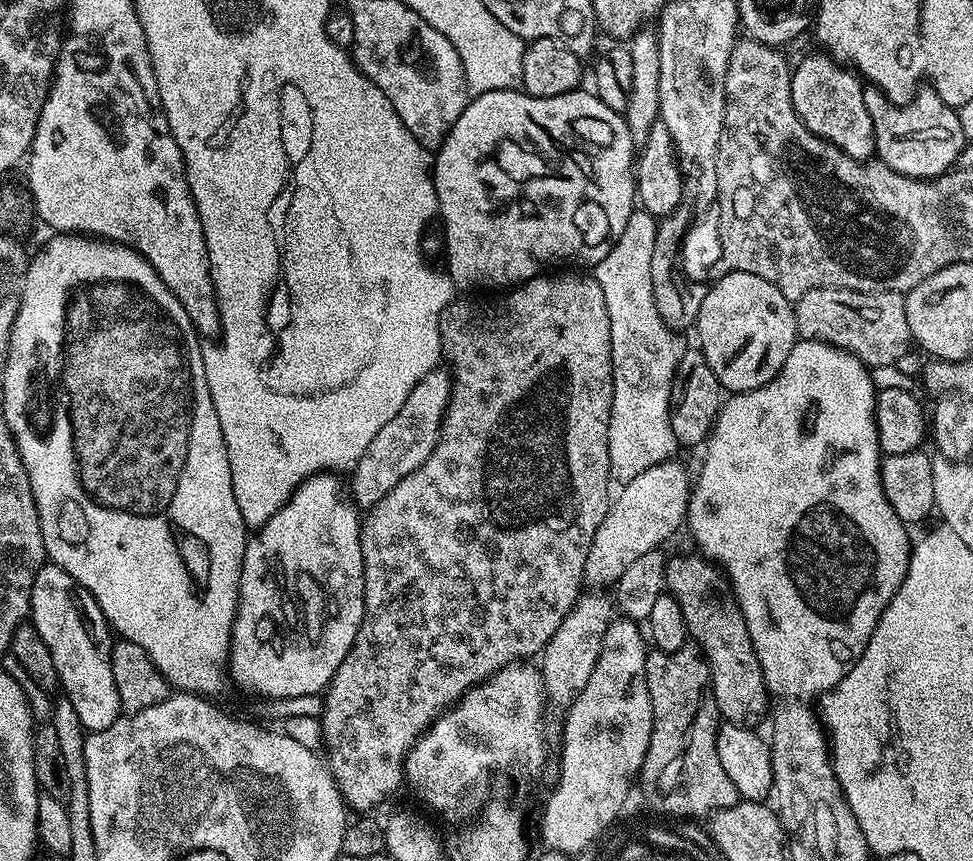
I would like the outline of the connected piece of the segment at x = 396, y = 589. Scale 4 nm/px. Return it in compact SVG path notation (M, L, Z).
M568 270L565 276L548 276L541 274L535 276L532 280L527 280L525 284L519 285L515 290L505 291L503 294L496 294L493 300L460 300L453 299L452 303L446 306L446 310L440 319L440 346L443 359L448 360L447 367L450 369L452 382L452 396L448 399L448 409L444 412L444 423L440 425L440 441L434 446L430 458L418 466L386 498L382 498L373 508L367 509L363 513L360 521L360 541L362 542L362 562L364 563L364 617L358 626L358 634L354 638L354 646L346 658L342 658L342 666L334 674L334 678L328 684L323 693L324 710L322 721L324 720L324 744L328 747L328 756L326 752L326 763L332 769L332 776L336 779L336 784L340 787L340 794L344 798L344 803L349 809L357 813L368 814L376 808L399 784L405 783L404 778L404 760L408 757L408 752L416 744L417 738L433 724L441 712L449 709L452 705L465 696L468 689L481 684L482 681L502 670L508 664L515 664L517 661L524 662L529 658L535 657L543 652L544 648L550 642L550 638L562 626L566 614L582 595L580 584L585 581L584 567L586 566L586 554L590 554L590 542L594 542L594 534L598 534L598 526L602 526L602 518L606 518L608 506L610 503L610 492L608 496L608 480L610 481L610 454L608 453L608 423L610 422L610 410L612 409L612 395L614 386L612 385L612 351L610 350L610 318L606 314L606 294L602 294L602 286L598 286L595 275L579 276L579 271Z

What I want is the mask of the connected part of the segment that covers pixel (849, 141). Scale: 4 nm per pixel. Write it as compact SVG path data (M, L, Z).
M827 54L808 56L792 68L792 101L798 118L808 129L842 150L850 158L864 162L878 148L876 131L870 122L864 101L865 85L851 67L832 59Z

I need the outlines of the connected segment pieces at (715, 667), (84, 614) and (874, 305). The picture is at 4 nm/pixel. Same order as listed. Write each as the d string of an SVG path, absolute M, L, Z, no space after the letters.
M699 555L676 556L664 566L667 595L673 596L682 610L689 637L703 652L708 663L710 696L716 700L727 723L756 728L770 712L768 687L754 654L754 642L746 630L746 618L732 593L727 576L711 560Z
M46 562L40 567L38 574L34 574L34 586L30 598L30 623L50 650L59 687L64 688L63 695L70 702L70 706L74 706L82 726L88 732L106 730L106 726L114 723L122 713L118 686L114 686L114 670L112 669L114 636L108 621L104 618L103 608L98 606L98 602L77 580L70 578L70 574L66 574L66 570L62 570L54 563Z
M819 288L795 301L796 335L802 340L820 340L854 354L869 369L896 364L913 343L906 323L904 296L898 292L855 292L845 288Z

